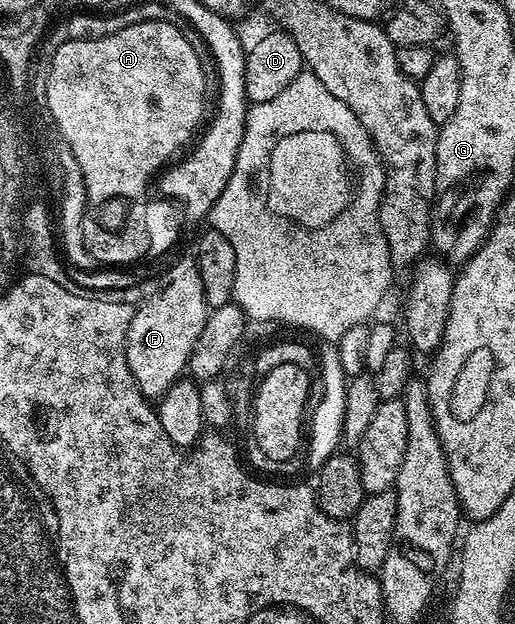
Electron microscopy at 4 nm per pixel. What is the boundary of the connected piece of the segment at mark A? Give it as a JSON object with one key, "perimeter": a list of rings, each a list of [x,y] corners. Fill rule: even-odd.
{"perimeter":[[[159,18],[136,22],[95,40],[70,38],[55,51],[46,76],[47,107],[57,134],[82,169],[87,202],[100,208],[114,200],[139,197],[148,188],[149,177],[156,175],[180,146],[188,147],[189,137],[198,133],[205,114],[205,86],[199,56],[177,22]]]}

